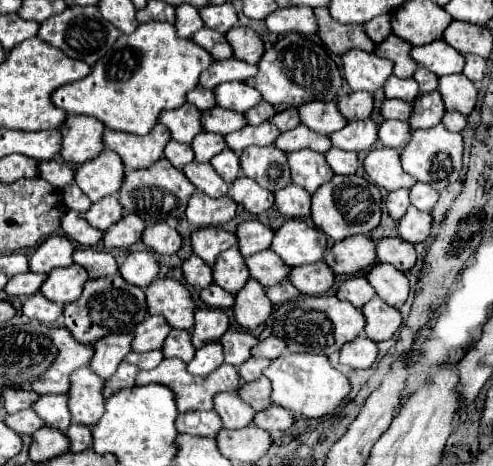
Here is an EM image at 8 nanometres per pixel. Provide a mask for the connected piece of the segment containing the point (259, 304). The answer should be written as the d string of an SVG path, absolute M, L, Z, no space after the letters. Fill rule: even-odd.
M249 279L247 285L239 293L235 293L233 313L237 325L249 331L259 327L271 315L271 301L255 279Z

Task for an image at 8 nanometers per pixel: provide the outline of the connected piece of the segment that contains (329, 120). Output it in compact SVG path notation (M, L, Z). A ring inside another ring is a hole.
M311 101L299 105L299 117L305 127L323 135L331 135L347 123L347 119L337 111L335 101Z

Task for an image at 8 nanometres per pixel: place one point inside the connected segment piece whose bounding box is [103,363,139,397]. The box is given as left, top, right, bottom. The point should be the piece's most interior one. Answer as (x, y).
(124, 376)

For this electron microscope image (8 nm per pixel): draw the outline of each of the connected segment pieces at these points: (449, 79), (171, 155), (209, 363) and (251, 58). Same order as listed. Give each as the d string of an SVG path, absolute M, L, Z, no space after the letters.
M445 75L439 77L439 93L443 97L447 111L457 111L463 115L469 115L469 111L475 107L477 89L465 75Z
M169 141L165 145L165 157L177 167L177 169L183 169L187 163L193 161L193 151L189 145L183 145L183 143L177 143L177 141Z
M213 341L195 351L195 357L187 363L187 371L191 375L209 375L219 365L223 365L223 349L219 341Z
M233 27L227 31L227 41L233 49L233 57L239 59L239 57L247 57L243 61L247 63L257 63L259 57L263 55L263 41L261 37L249 29L249 27Z

